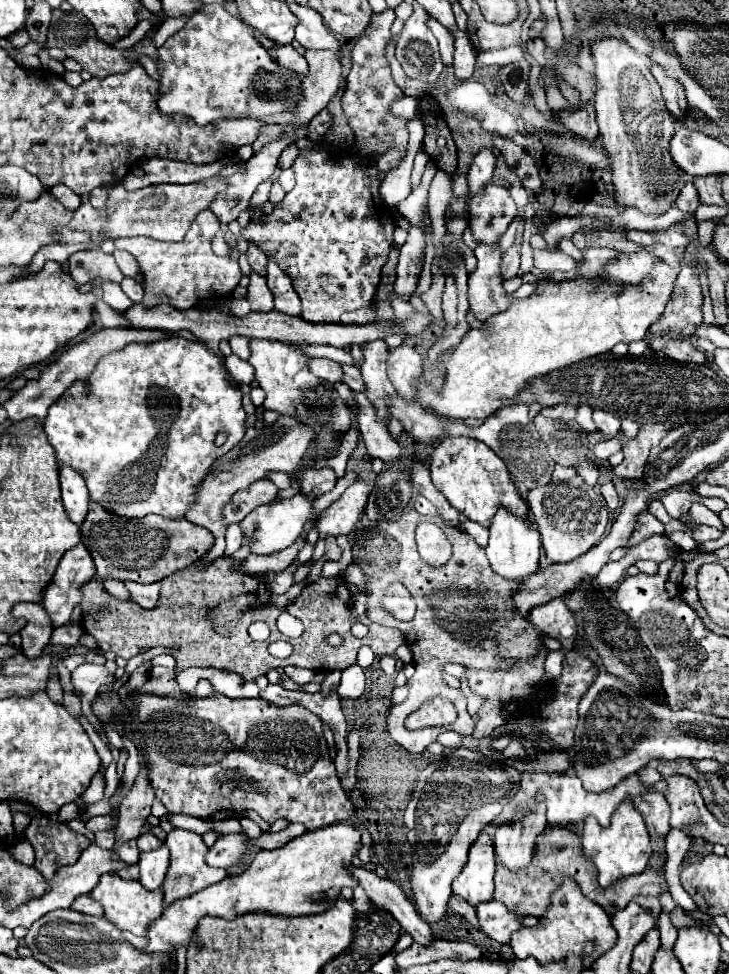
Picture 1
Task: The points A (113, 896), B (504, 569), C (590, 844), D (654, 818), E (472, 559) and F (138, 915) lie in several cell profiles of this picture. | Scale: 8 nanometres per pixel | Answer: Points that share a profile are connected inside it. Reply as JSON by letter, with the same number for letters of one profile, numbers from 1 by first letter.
{"A":1,"B":2,"C":3,"D":4,"E":5,"F":1}

